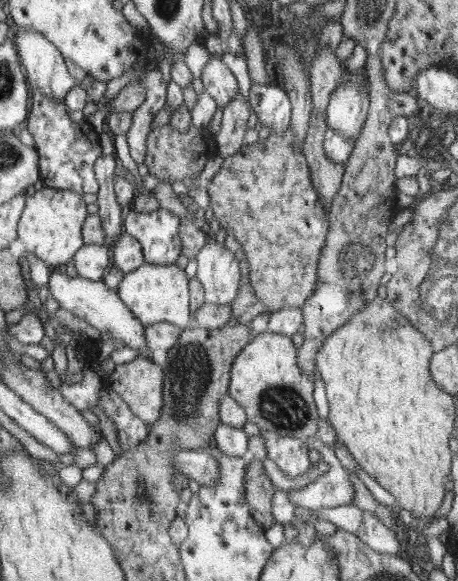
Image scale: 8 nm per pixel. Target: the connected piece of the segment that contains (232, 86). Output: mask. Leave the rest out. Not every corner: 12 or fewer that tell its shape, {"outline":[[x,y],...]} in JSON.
{"outline":[[220,57],[200,76],[217,106],[239,93],[237,79]]}

